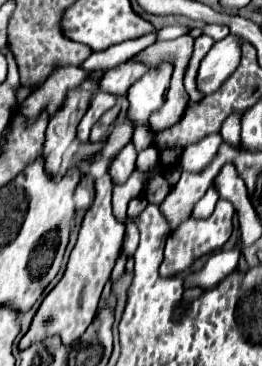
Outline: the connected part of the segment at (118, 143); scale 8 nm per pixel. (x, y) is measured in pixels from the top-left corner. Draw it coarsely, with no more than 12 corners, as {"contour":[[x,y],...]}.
{"contour":[[117,119],[96,160],[114,158],[132,140],[130,120]]}

